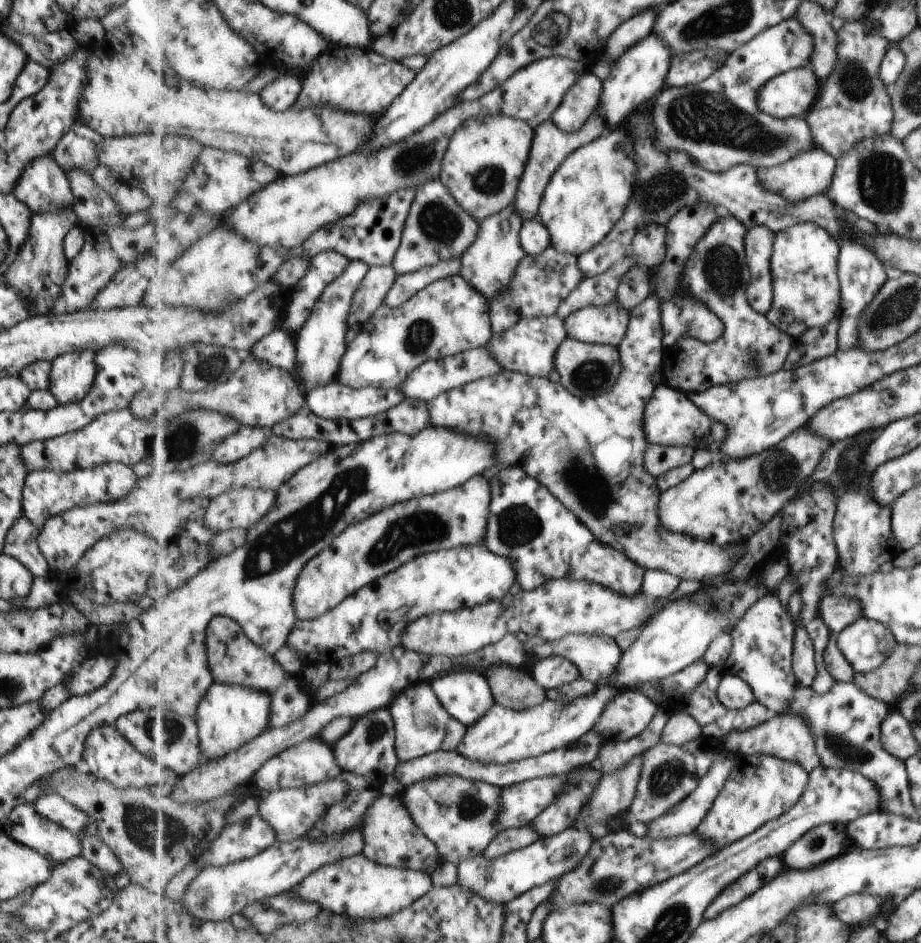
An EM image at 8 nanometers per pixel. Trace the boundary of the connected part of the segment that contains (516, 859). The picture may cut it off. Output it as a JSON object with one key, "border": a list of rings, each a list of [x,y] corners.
{"border":[[[571,827],[565,832],[552,837],[541,837],[531,846],[507,853],[496,859],[488,859],[483,855],[470,858],[469,861],[463,861],[458,865],[458,885],[472,890],[487,900],[507,905],[516,898],[529,893],[535,887],[546,885],[547,883],[559,880],[564,874],[575,870],[582,864],[583,859],[590,853],[594,845],[594,836],[587,827]]]}

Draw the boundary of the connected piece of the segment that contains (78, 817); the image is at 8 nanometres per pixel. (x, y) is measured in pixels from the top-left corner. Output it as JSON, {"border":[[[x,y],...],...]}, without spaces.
{"border":[[[55,793],[39,795],[32,805],[40,817],[49,819],[75,834],[83,833],[88,823],[84,812]]]}

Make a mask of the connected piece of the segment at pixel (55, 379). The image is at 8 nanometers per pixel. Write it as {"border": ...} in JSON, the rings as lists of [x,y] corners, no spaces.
{"border":[[[71,351],[50,362],[48,390],[59,405],[78,403],[88,392],[96,373],[95,352]]]}

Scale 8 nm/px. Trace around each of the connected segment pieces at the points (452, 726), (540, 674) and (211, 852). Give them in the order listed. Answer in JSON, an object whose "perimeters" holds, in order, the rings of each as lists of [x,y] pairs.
{"perimeters":[[[[420,680],[403,691],[389,706],[396,722],[396,750],[401,763],[437,752],[457,751],[468,726],[449,714],[431,682]]],[[[549,657],[537,660],[530,668],[536,681],[548,691],[549,689],[563,689],[577,681],[582,673],[579,667],[563,657]]],[[[260,814],[238,823],[225,825],[219,838],[196,862],[202,870],[211,865],[222,867],[231,863],[257,856],[273,846],[278,840],[278,832]]]]}

